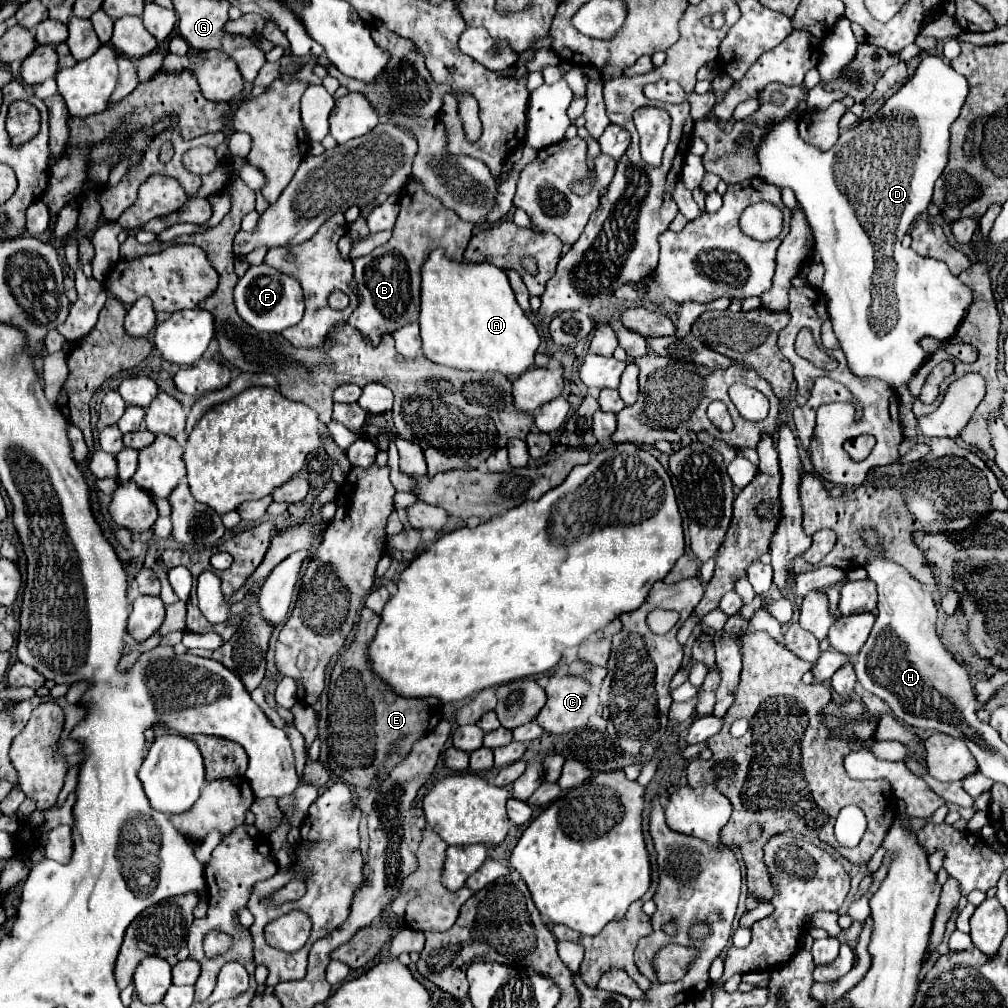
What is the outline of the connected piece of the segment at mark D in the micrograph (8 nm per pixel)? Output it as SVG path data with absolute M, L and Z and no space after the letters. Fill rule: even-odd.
M921 55L917 71L899 87L899 91L893 93L873 117L843 131L835 147L829 151L821 153L801 141L795 115L775 123L765 135L763 145L759 145L759 177L777 187L791 187L815 233L815 249L825 267L821 291L827 297L833 331L847 355L849 369L859 377L887 381L893 389L907 385L911 375L925 361L927 353L921 351L917 341L923 335L939 341L953 337L971 305L969 289L951 275L943 261L923 259L901 247L903 235L909 231L915 217L919 217L931 203L933 185L947 165L949 127L957 119L967 93L965 77L951 65L945 65L941 57ZM871 285L875 291L875 311L871 311Z

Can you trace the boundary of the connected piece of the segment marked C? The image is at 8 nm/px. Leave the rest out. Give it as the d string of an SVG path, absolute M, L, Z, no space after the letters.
M551 675L545 691L547 691L547 703L537 715L537 721L545 731L555 733L555 735L569 733L571 729L577 729L577 727L585 727L589 717L597 711L601 703L599 693L589 685L589 681L585 681L583 677L575 677L575 675L565 675L565 677Z

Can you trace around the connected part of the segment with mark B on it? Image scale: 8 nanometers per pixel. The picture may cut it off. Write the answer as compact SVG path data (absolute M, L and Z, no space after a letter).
M409 181L401 191L401 213L397 217L393 237L385 245L373 249L369 255L353 259L361 301L347 323L377 343L381 341L383 333L393 333L401 325L417 321L421 283L419 269L425 263L425 257L433 249L443 247L449 259L461 261L473 229L475 223L463 221L453 209L445 207L441 201L437 201L437 197L429 195L419 181Z

